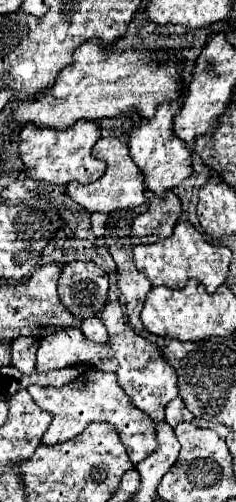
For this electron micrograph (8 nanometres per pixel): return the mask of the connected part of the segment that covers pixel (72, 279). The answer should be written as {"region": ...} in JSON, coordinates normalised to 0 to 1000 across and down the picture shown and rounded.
{"region":[[[301,520],[267,528],[250,552],[250,592],[292,620],[352,635],[411,627],[453,600],[462,552],[403,524]]]}

